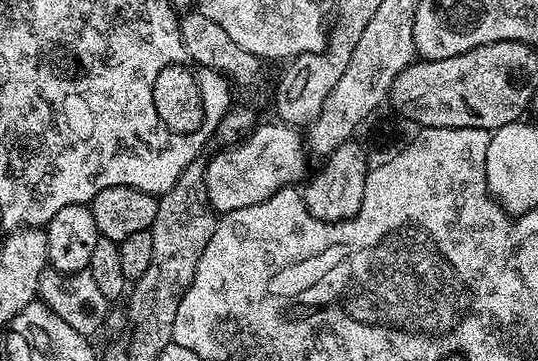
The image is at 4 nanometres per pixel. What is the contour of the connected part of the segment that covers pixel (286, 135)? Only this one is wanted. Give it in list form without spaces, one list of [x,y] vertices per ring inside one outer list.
[[[278,120],[267,122],[264,126],[256,125],[234,144],[224,146],[227,147],[217,151],[205,162],[207,195],[211,207],[220,215],[263,202],[277,191],[295,184],[299,177],[302,179],[308,173],[309,154],[305,149],[304,135],[296,127]]]

